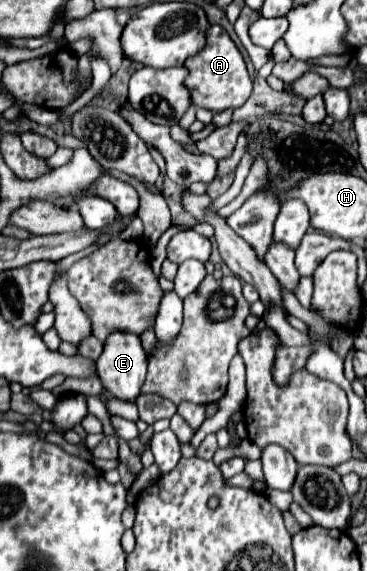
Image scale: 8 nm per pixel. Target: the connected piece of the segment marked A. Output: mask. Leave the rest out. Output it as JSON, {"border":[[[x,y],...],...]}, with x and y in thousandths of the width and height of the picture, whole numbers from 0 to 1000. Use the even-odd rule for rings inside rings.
{"border":[[[594,42],[561,53],[561,81],[534,98],[518,98],[501,109],[501,116],[512,119],[512,133],[501,147],[518,161],[523,182],[534,182],[540,189],[561,189],[578,196],[605,196],[621,189],[638,193],[659,186],[687,165],[687,140],[681,140],[670,109],[654,88],[643,84],[643,77],[632,74],[632,67]]]}

